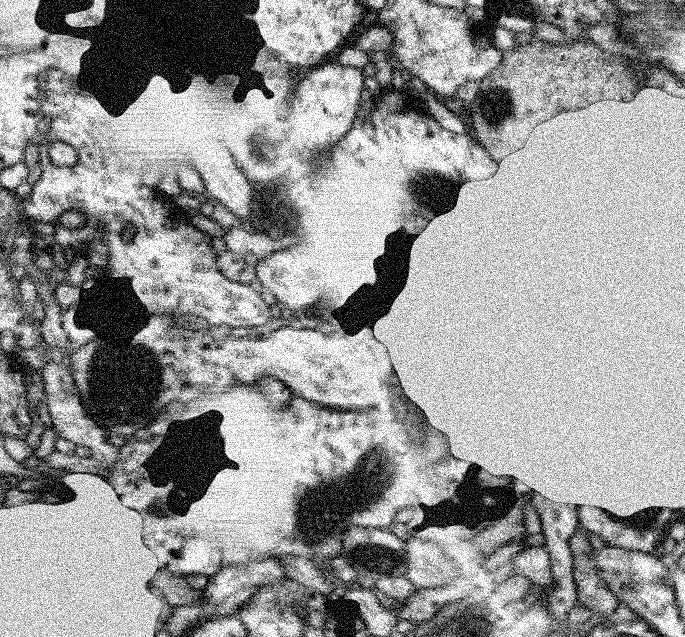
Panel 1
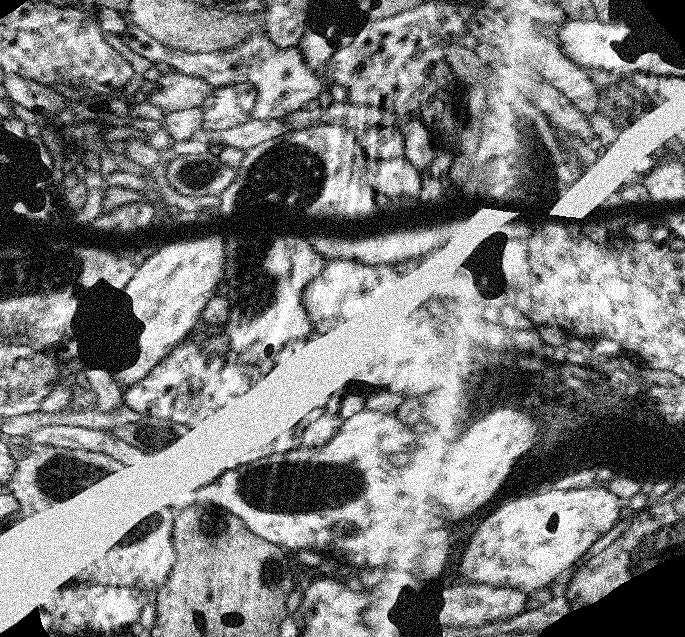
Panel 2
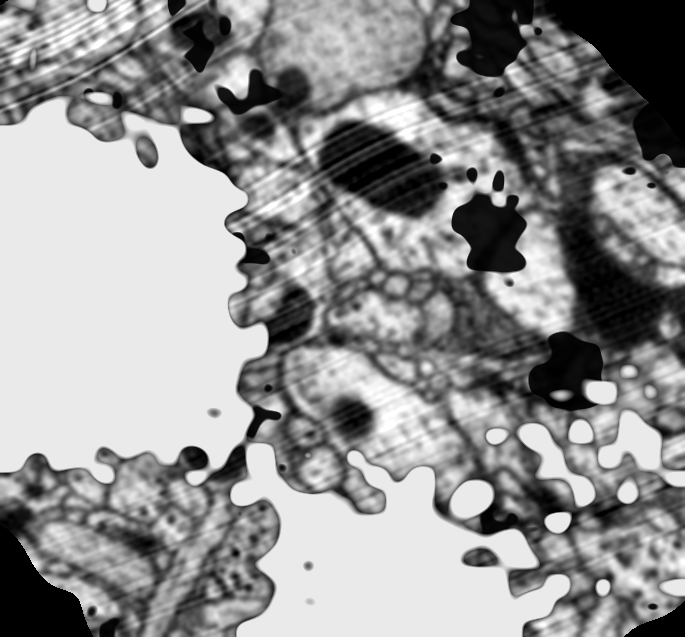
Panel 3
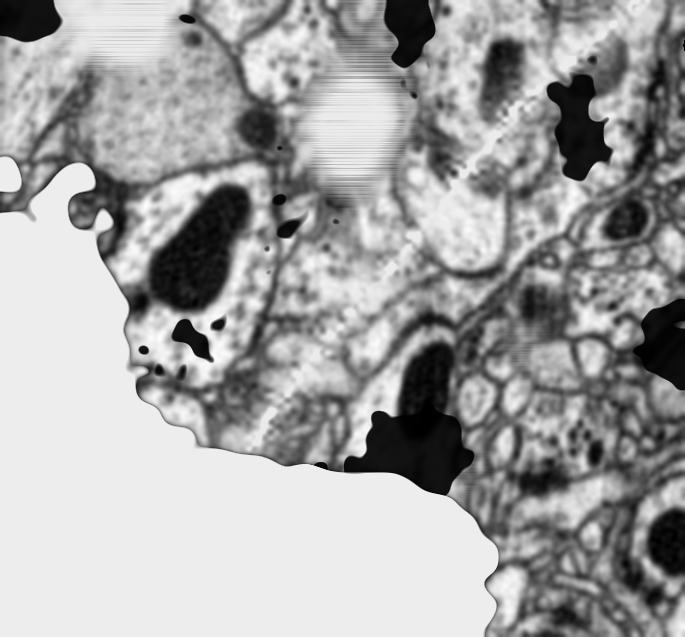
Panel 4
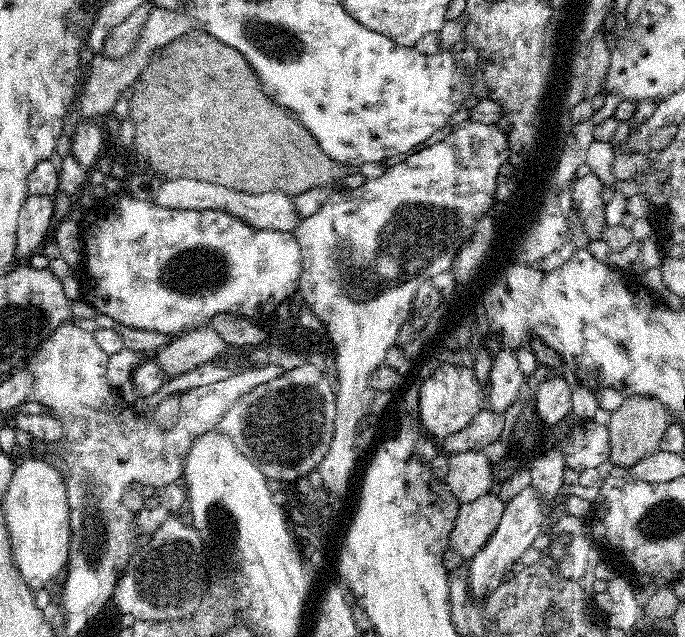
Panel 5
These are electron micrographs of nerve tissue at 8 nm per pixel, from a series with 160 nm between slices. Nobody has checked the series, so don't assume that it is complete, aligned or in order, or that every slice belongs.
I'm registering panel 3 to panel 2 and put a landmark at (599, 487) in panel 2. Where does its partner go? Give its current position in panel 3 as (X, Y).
(655, 259)

